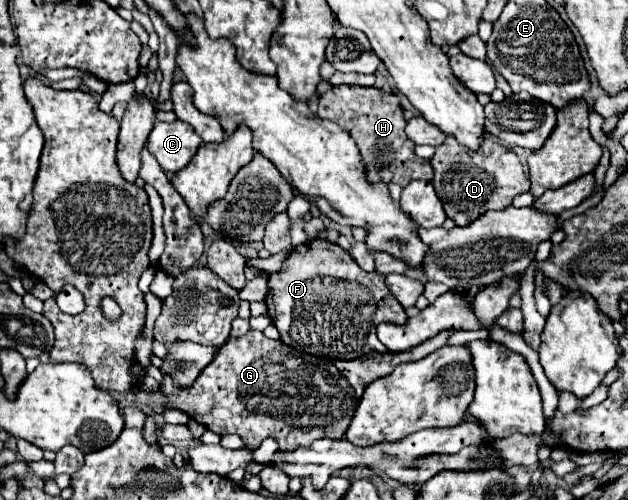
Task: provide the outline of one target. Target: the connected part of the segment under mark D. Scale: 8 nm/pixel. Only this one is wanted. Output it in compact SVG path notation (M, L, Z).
M446 138L444 144L436 148L430 164L434 168L432 184L436 194L444 204L446 216L452 218L456 226L468 226L474 218L488 210L502 210L510 206L514 196L528 192L530 188L516 152L492 138L486 138L482 142L482 150L476 152L456 142L456 138Z

